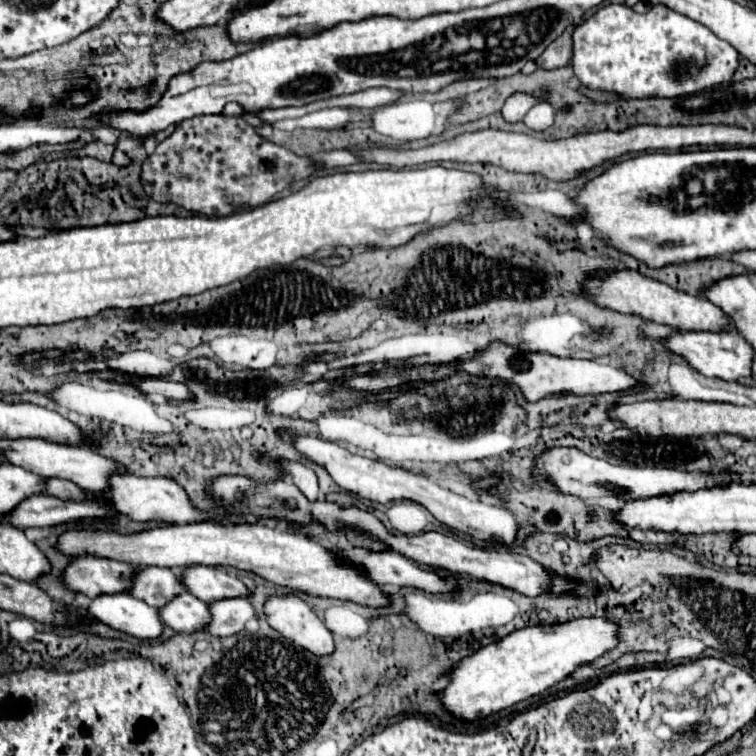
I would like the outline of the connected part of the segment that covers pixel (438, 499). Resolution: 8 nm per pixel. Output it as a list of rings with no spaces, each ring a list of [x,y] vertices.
[[[293,434],[291,440],[293,440],[293,446],[305,458],[309,458],[311,462],[323,466],[331,474],[331,478],[347,492],[353,492],[353,494],[357,494],[357,496],[361,496],[365,500],[377,502],[377,504],[387,504],[391,500],[407,498],[407,500],[413,500],[417,504],[425,506],[441,524],[445,524],[451,530],[465,532],[465,534],[469,534],[473,538],[479,538],[479,540],[491,540],[491,542],[501,544],[501,546],[513,544],[513,540],[515,540],[517,522],[511,516],[511,512],[507,508],[499,506],[499,504],[495,506],[495,504],[483,502],[479,498],[465,498],[465,496],[453,494],[451,490],[445,490],[445,488],[429,482],[423,476],[415,476],[415,474],[411,474],[407,470],[387,466],[387,464],[383,464],[379,460],[355,456],[349,450],[341,448],[339,444],[323,440],[319,436],[315,436],[315,434],[307,434],[307,436],[295,436]]]

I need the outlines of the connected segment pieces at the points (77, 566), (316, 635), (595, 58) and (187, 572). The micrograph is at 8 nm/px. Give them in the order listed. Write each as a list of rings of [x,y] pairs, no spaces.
[[[75,556],[61,574],[67,590],[95,598],[99,594],[125,592],[131,584],[133,568],[117,560]]]
[[[275,594],[265,600],[265,620],[293,644],[325,656],[333,652],[333,636],[319,616],[297,594]]]
[[[607,4],[573,32],[573,70],[579,82],[587,88],[615,92],[625,98],[687,96],[731,80],[737,62],[739,54],[729,42],[723,42],[713,32],[703,32],[703,24],[681,16],[663,4],[651,6],[647,14],[637,14],[625,4]]]
[[[201,564],[187,566],[183,568],[181,580],[185,580],[185,588],[189,594],[205,602],[247,596],[245,584],[237,576],[229,574],[225,568],[211,568]]]

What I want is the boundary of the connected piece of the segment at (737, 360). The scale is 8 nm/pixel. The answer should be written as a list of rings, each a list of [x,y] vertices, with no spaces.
[[[671,332],[665,340],[665,346],[683,356],[691,368],[705,376],[717,376],[727,382],[739,382],[741,378],[753,378],[753,358],[755,350],[743,340],[737,332]]]

